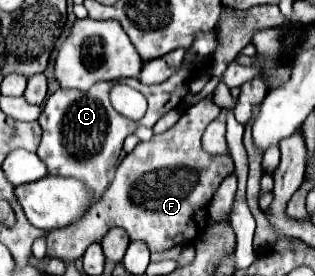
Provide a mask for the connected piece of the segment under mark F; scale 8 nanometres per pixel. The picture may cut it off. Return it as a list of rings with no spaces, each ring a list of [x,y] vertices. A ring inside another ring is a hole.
[[[202,98],[198,104],[190,106],[182,118],[164,134],[154,134],[148,142],[140,142],[116,168],[116,176],[108,190],[102,194],[102,198],[88,208],[88,212],[76,220],[76,224],[70,224],[68,228],[56,228],[52,232],[46,232],[48,238],[48,256],[58,256],[60,260],[78,260],[86,252],[86,248],[94,242],[100,242],[104,234],[118,226],[124,228],[130,236],[130,240],[142,240],[148,244],[150,252],[162,252],[168,248],[174,248],[176,244],[190,242],[198,238],[198,234],[204,232],[208,222],[208,204],[220,186],[220,182],[234,170],[234,162],[230,156],[210,156],[202,150],[202,134],[206,126],[220,114],[220,108],[208,100]]]

